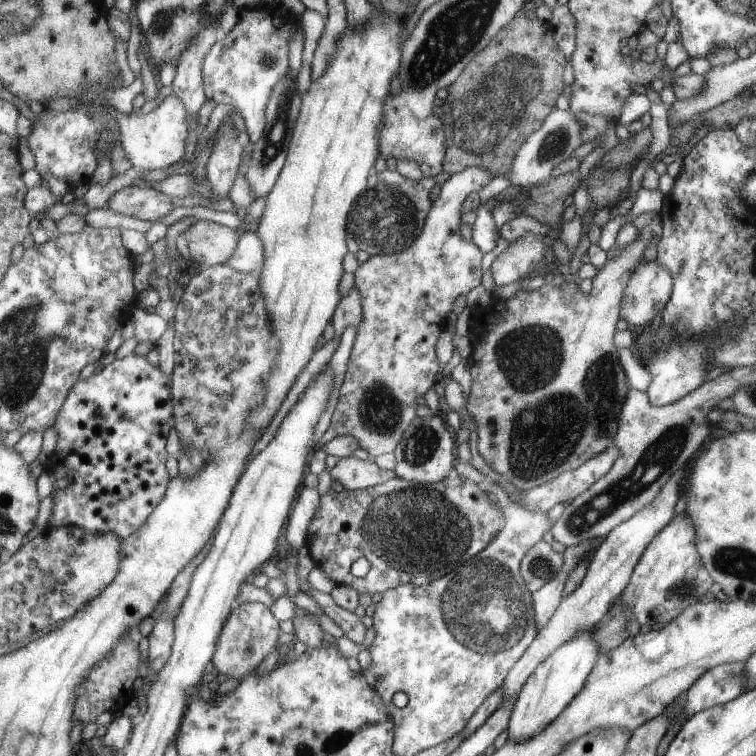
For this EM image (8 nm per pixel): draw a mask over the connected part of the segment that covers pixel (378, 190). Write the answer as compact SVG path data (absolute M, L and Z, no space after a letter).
M397 171L371 172L367 177L365 192L355 200L347 216L347 238L371 255L390 255L401 252L421 232L425 217L432 207L429 190L435 185L434 177L423 177L412 181L401 176Z

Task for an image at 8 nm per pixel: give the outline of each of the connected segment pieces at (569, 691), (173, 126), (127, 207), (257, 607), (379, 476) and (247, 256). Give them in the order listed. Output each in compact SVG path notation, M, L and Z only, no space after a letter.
M595 628L575 635L573 639L557 647L523 683L512 706L508 725L507 740L522 743L538 735L562 712L571 699L582 690L586 676L594 668L599 656L598 644L592 634Z
M173 94L166 96L160 104L147 112L146 114L140 114L138 112L132 112L130 114L116 114L118 131L121 135L121 146L126 154L126 157L130 160L133 168L136 170L153 170L153 169L165 169L167 167L178 164L178 160L181 159L187 152L187 136L188 136L188 122L186 120L186 108L184 104Z
M133 185L114 192L106 207L117 214L157 222L171 207L171 197L151 186Z
M244 602L237 605L226 618L219 631L212 665L218 670L218 673L225 674L226 677L233 677L239 680L255 666L261 662L275 646L275 640L281 633L277 630L277 620L271 616L271 612L261 603Z
M343 457L331 469L327 469L331 480L339 482L346 489L363 490L396 476L394 470L378 468L372 459Z
M245 231L238 240L232 255L224 262L242 273L257 273L264 263L262 240L252 232Z

